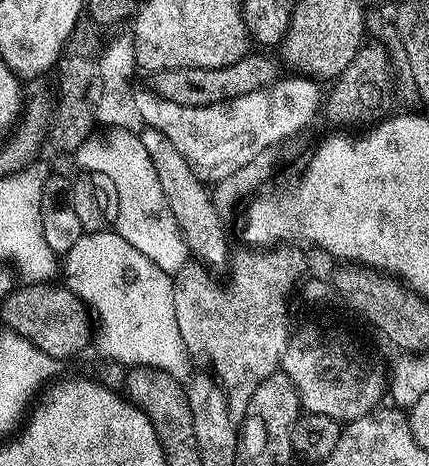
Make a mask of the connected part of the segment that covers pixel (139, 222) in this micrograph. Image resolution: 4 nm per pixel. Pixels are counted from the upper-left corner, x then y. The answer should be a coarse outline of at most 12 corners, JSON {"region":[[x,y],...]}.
{"region":[[136,134],[89,139],[80,170],[117,187],[114,232],[161,271],[188,249]]}

